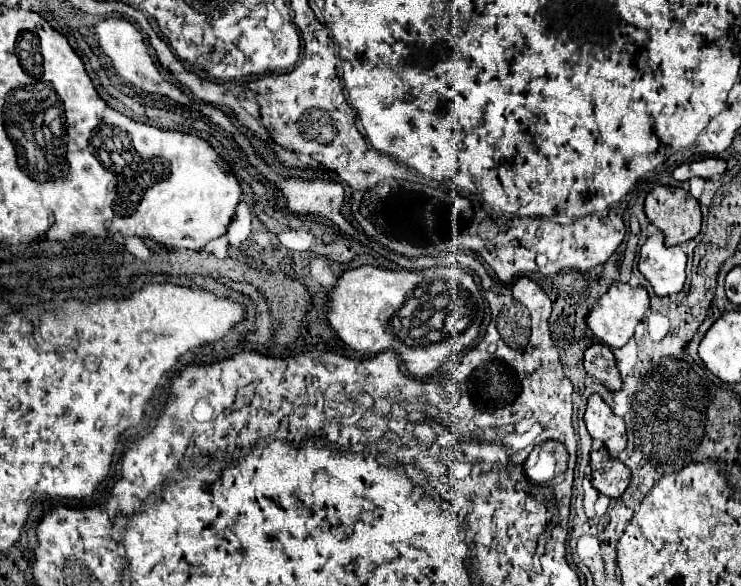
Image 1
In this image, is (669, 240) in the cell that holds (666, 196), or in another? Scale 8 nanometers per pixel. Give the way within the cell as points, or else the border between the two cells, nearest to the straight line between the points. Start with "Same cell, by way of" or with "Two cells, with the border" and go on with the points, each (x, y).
Same cell, by way of (671, 198)

